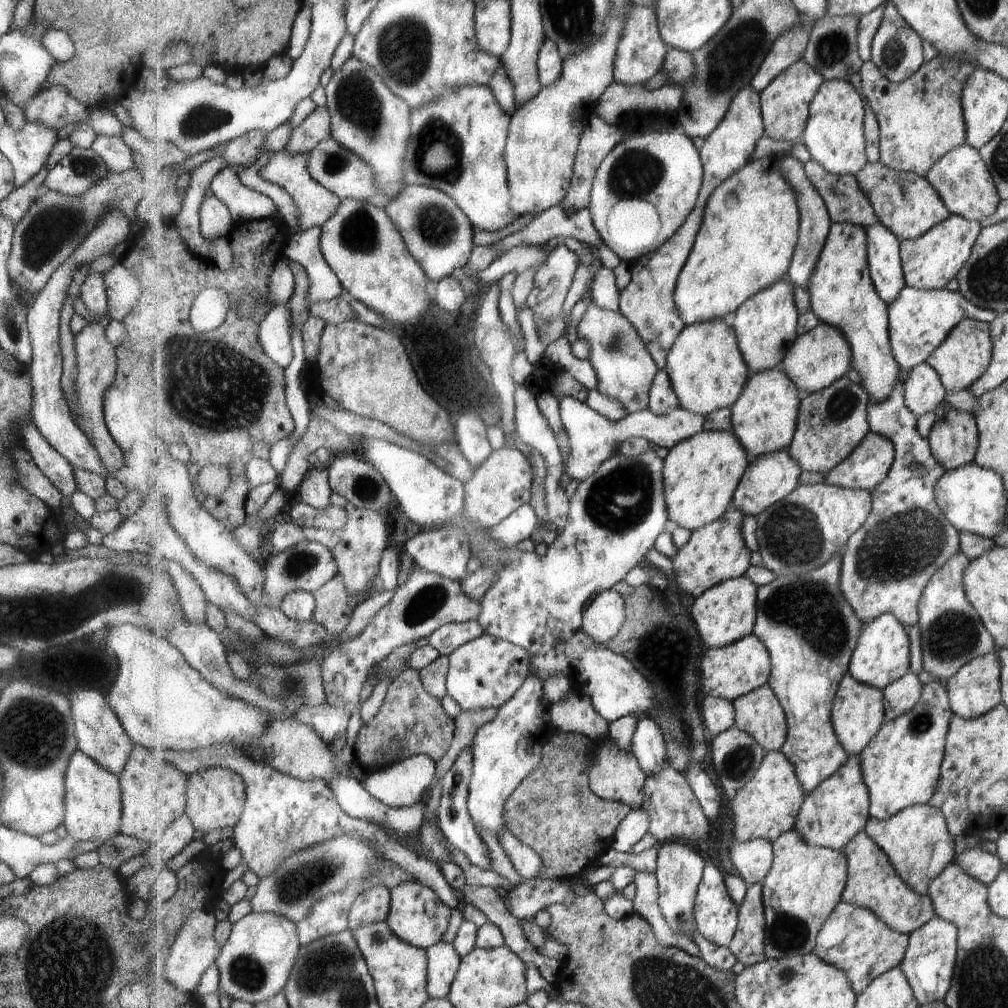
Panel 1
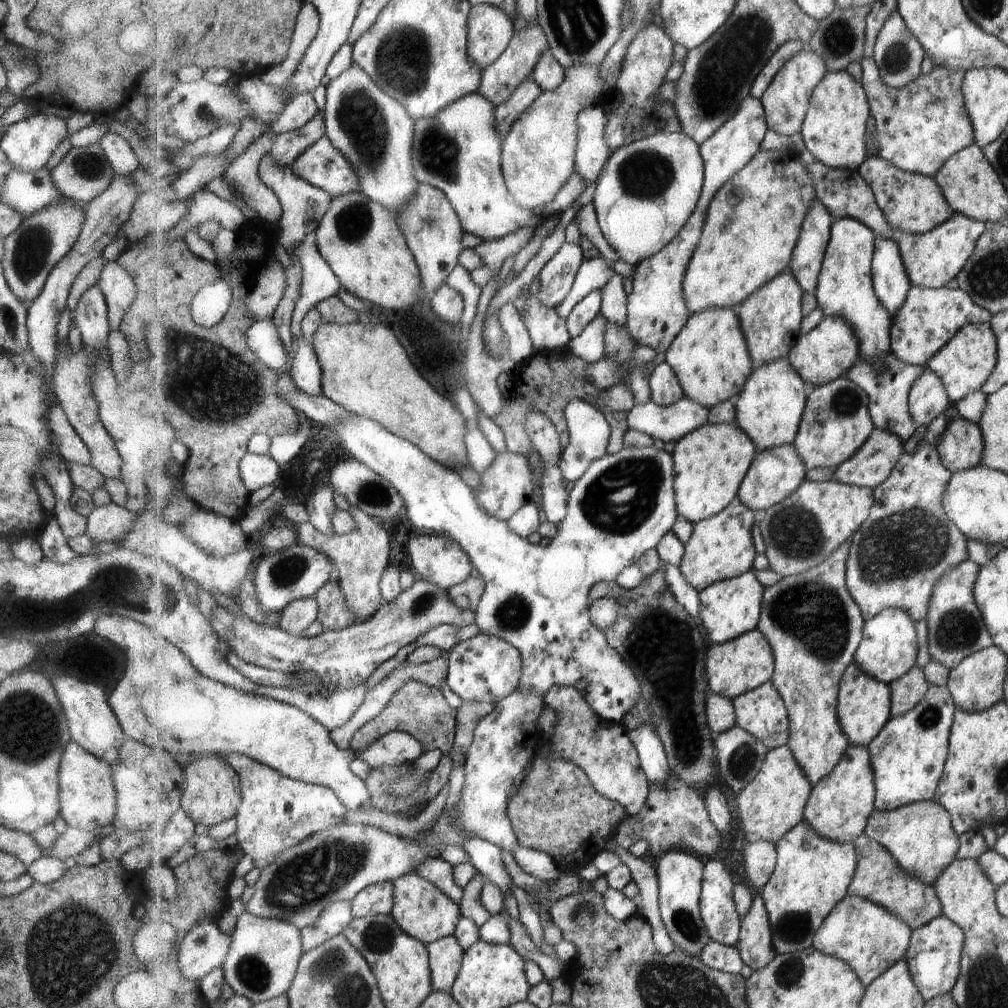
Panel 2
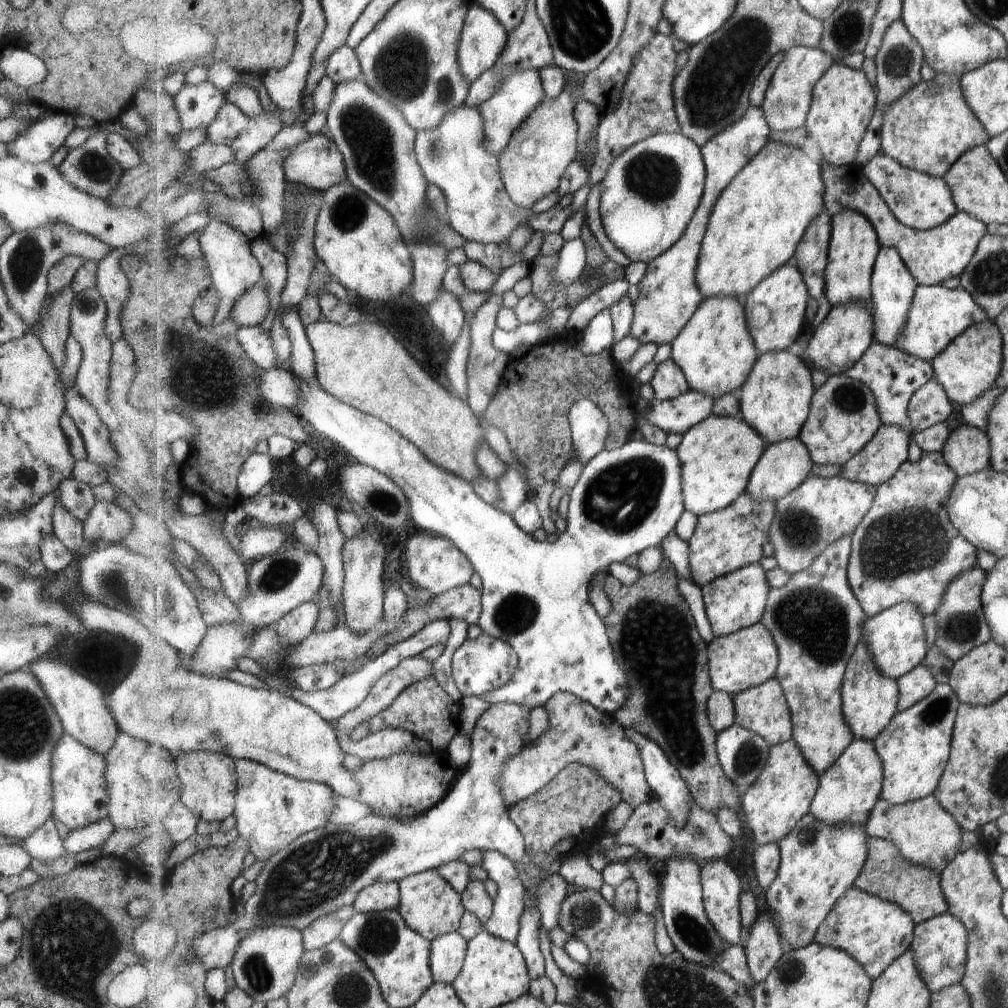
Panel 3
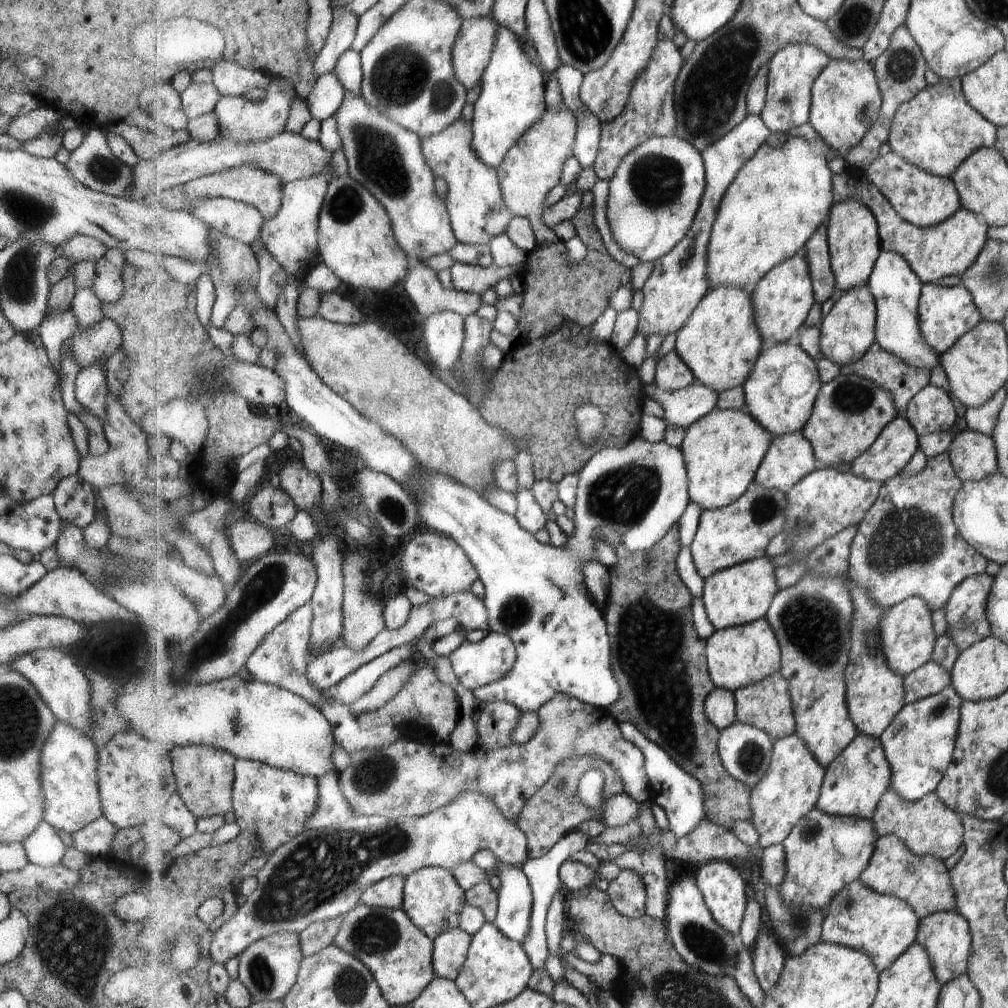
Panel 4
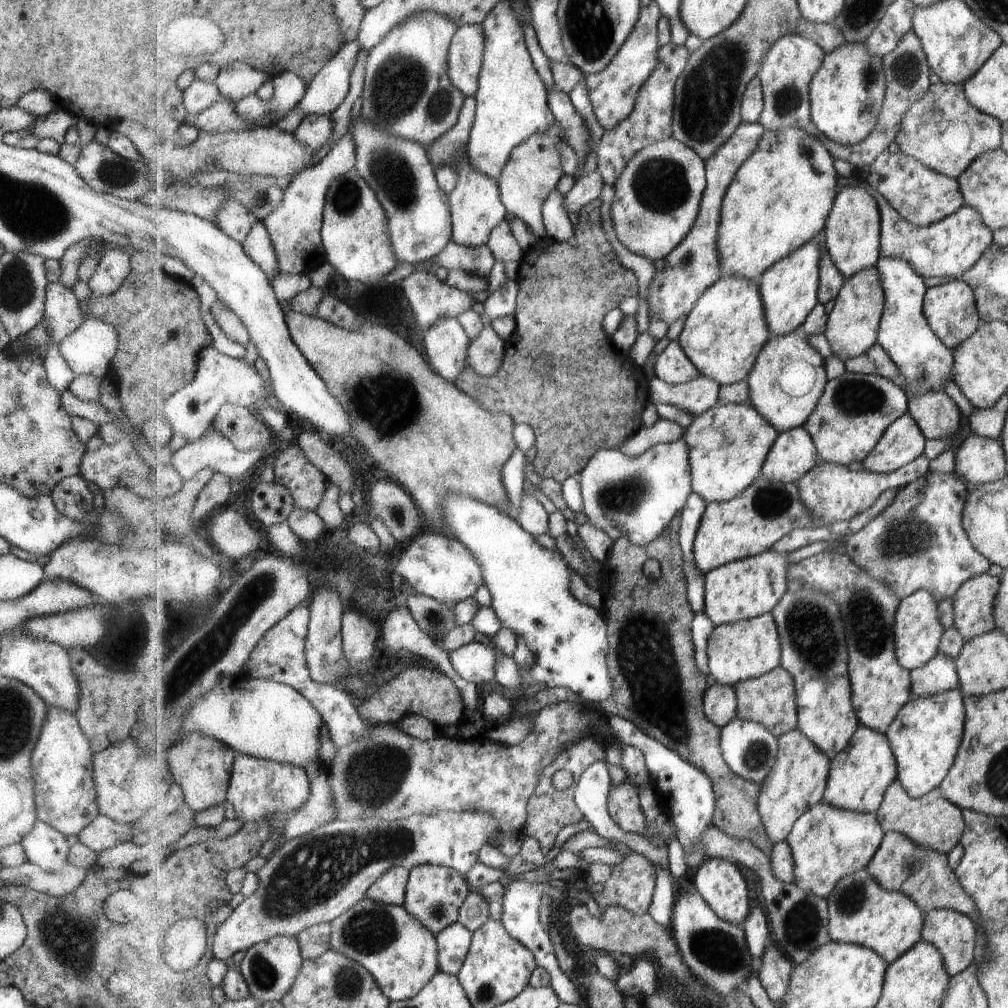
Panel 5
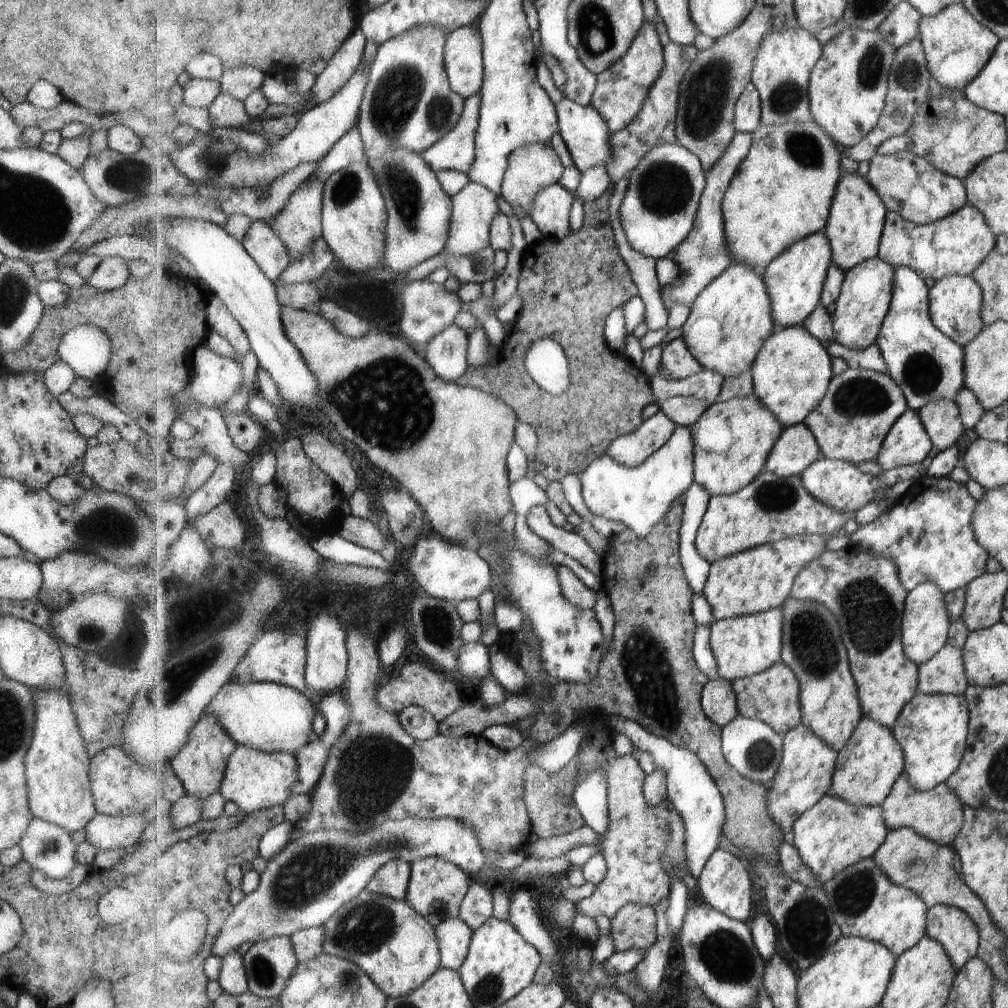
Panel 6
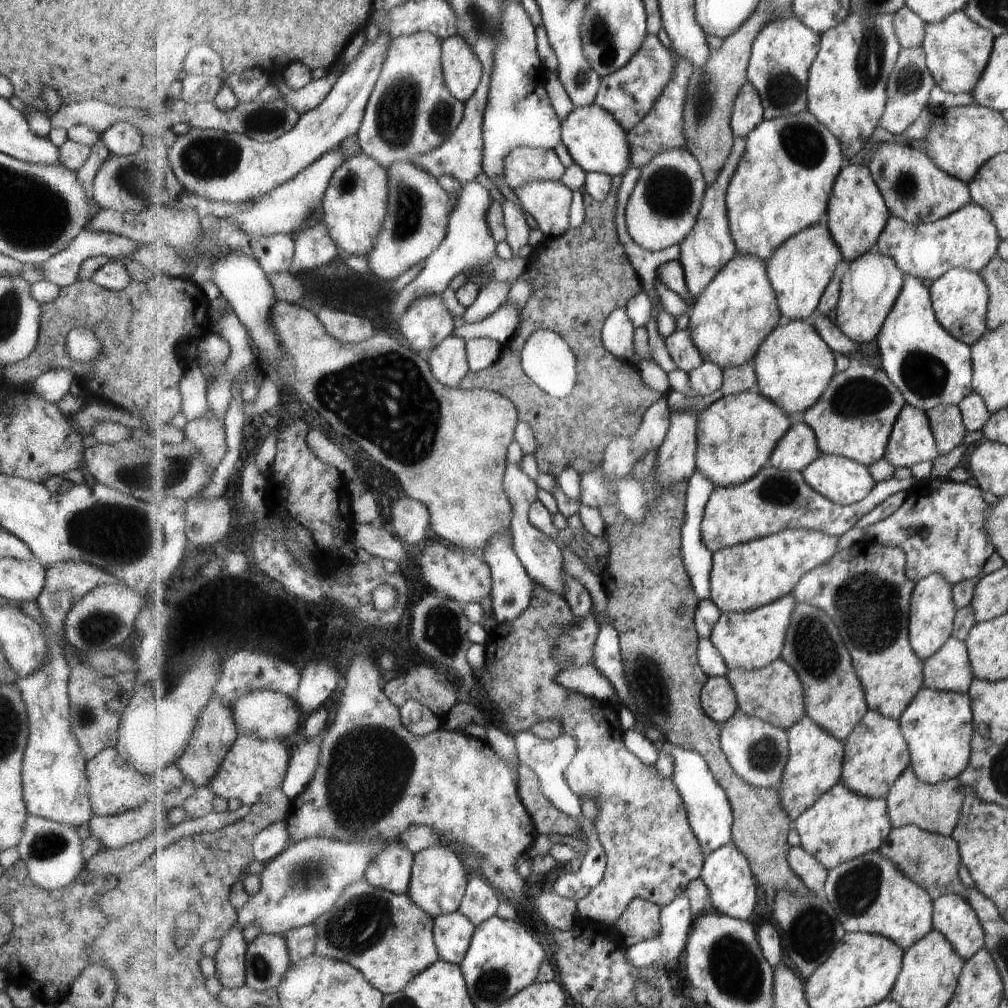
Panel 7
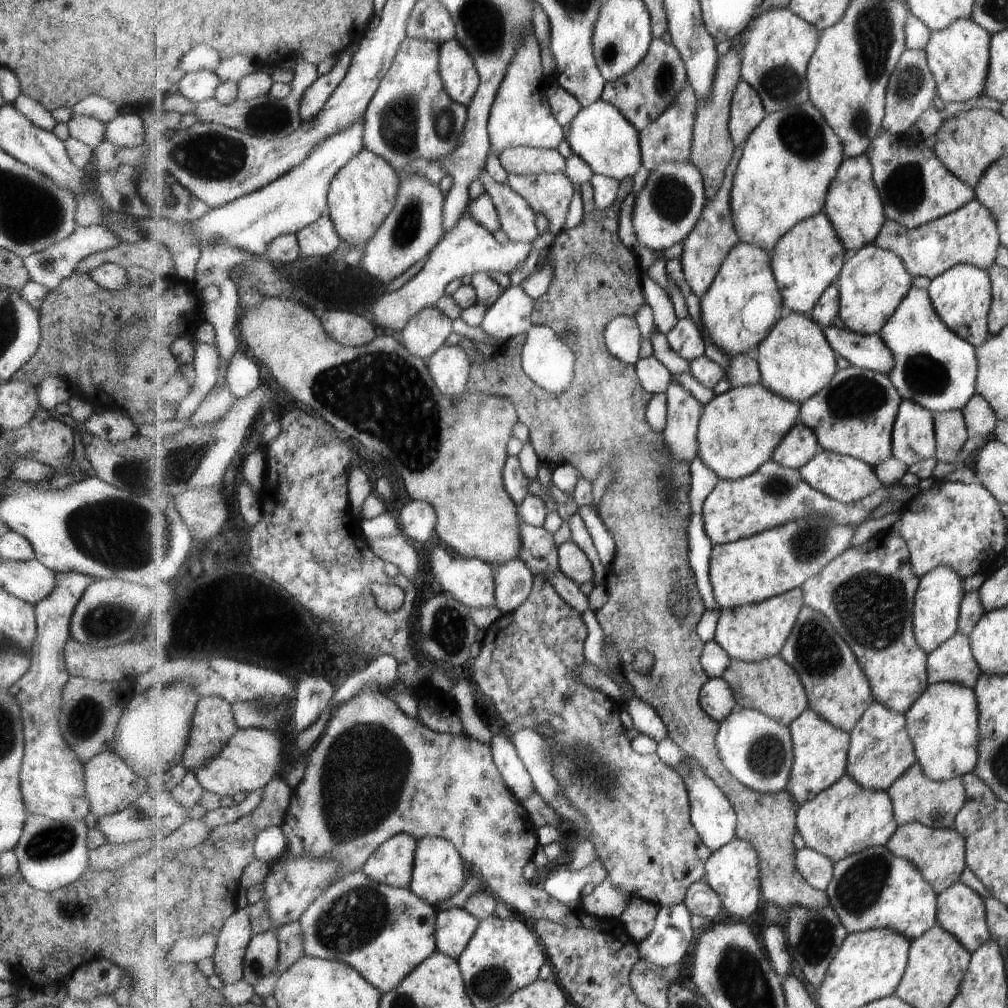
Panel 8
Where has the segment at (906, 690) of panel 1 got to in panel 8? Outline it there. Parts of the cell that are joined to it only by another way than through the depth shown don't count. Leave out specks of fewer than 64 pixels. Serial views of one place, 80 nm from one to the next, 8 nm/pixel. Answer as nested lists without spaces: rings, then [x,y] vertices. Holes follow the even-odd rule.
[[[955,633],[928,656],[930,684],[951,683],[972,689],[980,670],[971,656],[969,637]]]

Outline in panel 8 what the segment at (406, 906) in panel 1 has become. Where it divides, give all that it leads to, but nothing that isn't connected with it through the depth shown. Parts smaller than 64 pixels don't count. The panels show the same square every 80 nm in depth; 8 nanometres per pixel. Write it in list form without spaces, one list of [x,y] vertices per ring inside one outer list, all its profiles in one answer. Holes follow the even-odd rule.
[[[426,836],[418,842],[414,860],[414,874],[410,889],[419,898],[439,909],[438,905],[449,901],[466,885],[467,872],[462,854],[453,846],[451,841],[441,837]]]

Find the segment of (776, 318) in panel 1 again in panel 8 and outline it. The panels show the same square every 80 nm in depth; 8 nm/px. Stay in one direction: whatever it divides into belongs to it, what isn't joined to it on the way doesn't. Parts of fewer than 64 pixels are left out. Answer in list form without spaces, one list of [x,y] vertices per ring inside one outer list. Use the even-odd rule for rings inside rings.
[[[825,212],[795,226],[778,242],[771,254],[775,280],[786,308],[793,313],[810,314],[827,288],[837,283],[835,278],[842,273],[849,255]]]

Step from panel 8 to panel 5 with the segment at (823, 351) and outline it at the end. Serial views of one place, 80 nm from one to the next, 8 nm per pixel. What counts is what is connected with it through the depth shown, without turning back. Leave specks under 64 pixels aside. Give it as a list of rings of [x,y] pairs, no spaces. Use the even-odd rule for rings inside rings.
[[[801,331],[778,337],[773,336],[763,347],[762,352],[759,353],[758,361],[751,371],[750,377],[746,380],[750,386],[751,402],[749,404],[753,405],[758,410],[758,413],[762,414],[762,417],[769,421],[780,434],[805,426],[809,417],[814,413],[826,390],[826,384],[829,382],[827,372],[825,372],[824,358]],[[793,360],[807,360],[809,364],[813,364],[817,368],[817,384],[815,384],[815,388],[809,394],[801,396],[801,398],[789,396],[779,386],[779,376],[783,374],[783,368],[789,366]]]

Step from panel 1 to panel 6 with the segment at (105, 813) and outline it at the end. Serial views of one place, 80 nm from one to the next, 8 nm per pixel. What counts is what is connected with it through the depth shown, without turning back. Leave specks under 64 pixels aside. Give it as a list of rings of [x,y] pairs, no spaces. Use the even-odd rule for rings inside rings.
[[[32,690],[34,725],[31,742],[24,756],[28,788],[28,809],[33,817],[73,833],[81,830],[97,814],[89,784],[90,759],[78,730],[68,696],[58,691]]]

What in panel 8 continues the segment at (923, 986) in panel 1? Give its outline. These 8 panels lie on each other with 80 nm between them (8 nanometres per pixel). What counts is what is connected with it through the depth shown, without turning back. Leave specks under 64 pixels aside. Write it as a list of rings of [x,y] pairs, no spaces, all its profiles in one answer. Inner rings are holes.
[[[959,881],[938,896],[938,924],[971,954],[990,938],[981,896]]]

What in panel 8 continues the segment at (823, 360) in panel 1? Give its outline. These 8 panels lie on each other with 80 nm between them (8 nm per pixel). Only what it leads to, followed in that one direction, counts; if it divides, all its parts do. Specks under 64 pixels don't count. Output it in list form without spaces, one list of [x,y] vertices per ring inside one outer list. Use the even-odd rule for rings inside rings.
[[[876,242],[854,252],[844,262],[837,281],[841,326],[860,335],[878,335],[895,314],[912,284],[913,276],[896,252],[885,250]]]

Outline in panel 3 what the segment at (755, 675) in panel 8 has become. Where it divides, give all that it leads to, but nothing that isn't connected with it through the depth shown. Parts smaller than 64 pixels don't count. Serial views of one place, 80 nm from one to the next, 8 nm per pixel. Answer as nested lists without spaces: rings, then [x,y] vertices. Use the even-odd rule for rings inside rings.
[[[772,678],[762,685],[736,694],[734,697],[737,724],[755,731],[759,736],[765,737],[771,746],[775,746],[794,737],[794,722],[791,709],[786,699],[782,684],[777,678]]]

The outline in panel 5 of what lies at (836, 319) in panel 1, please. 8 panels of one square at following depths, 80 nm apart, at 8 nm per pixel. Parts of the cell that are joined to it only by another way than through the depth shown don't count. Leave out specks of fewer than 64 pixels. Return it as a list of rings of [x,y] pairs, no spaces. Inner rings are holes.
[[[843,187],[827,219],[822,239],[833,264],[846,279],[875,267],[882,257],[882,212],[878,200],[863,187]]]

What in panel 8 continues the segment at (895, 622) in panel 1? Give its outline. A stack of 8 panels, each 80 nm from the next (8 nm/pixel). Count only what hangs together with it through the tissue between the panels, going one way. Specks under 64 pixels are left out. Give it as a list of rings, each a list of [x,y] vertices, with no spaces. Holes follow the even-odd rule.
[[[939,567],[920,578],[919,590],[914,602],[914,633],[919,646],[928,655],[956,632],[955,622],[957,622],[959,600],[961,600],[961,582],[959,576],[949,567]]]

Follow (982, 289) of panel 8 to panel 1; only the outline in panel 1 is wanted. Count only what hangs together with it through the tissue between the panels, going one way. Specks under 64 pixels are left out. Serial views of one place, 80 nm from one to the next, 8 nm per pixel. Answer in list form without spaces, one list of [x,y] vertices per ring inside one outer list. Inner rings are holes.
[[[906,287],[899,293],[898,300],[890,304],[890,339],[895,358],[902,368],[912,370],[927,363],[931,353],[943,344],[951,329],[963,319],[991,322],[997,313],[976,307],[957,291],[947,289],[916,289]]]

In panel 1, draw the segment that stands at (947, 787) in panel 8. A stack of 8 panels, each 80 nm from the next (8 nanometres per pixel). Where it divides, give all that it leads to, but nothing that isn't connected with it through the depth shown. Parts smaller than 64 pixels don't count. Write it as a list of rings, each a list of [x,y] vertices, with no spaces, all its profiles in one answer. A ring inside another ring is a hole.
[[[930,804],[909,807],[884,821],[871,817],[865,831],[887,853],[903,882],[920,895],[930,894],[931,882],[941,876],[955,858],[953,836],[947,830],[943,811]]]

